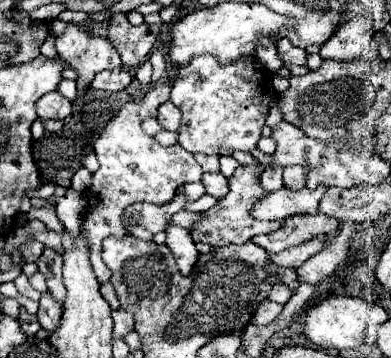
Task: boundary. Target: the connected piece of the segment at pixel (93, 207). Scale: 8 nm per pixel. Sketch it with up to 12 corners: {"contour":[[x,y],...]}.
{"contour":[[170,86],[126,102],[94,142],[84,232],[98,282],[102,240],[126,238],[132,202],[168,204],[202,168],[142,130]]}

